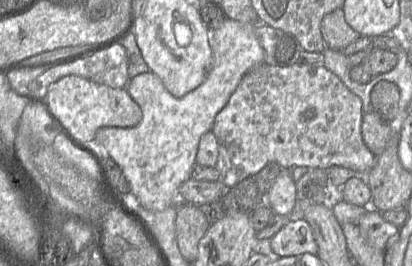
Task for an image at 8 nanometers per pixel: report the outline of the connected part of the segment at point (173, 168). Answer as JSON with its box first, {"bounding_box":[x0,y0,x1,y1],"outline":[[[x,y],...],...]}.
{"bounding_box":[95,18,265,211],"outline":[[[227,18],[219,28],[209,31],[209,44],[213,52],[213,65],[203,83],[196,89],[176,98],[154,73],[149,71],[136,75],[129,80],[126,90],[142,111],[141,122],[135,127],[104,127],[96,132],[95,141],[106,149],[122,171],[135,200],[147,210],[162,211],[174,206],[179,187],[191,179],[201,136],[212,130],[216,115],[227,104],[244,75],[258,64],[265,63],[264,50],[255,34],[253,23]]]}

